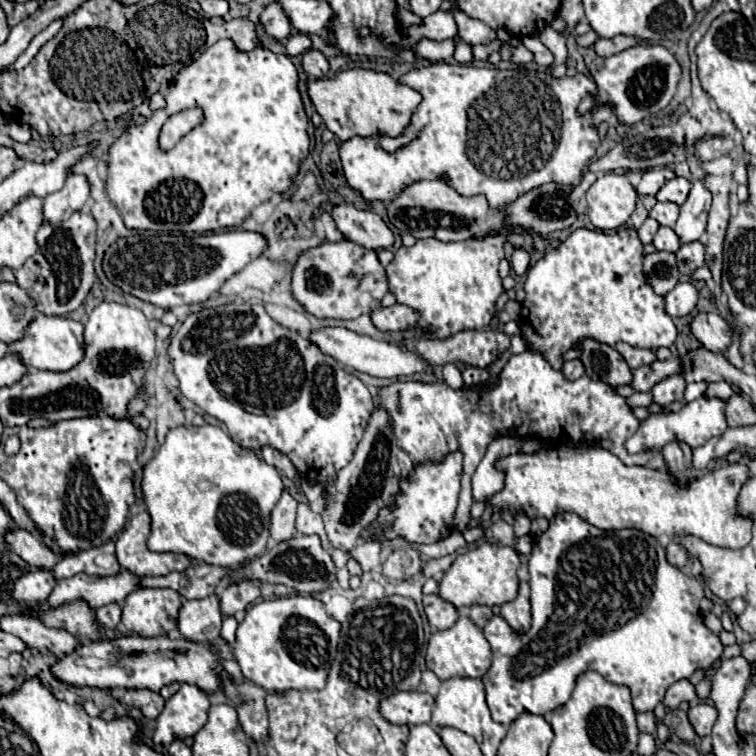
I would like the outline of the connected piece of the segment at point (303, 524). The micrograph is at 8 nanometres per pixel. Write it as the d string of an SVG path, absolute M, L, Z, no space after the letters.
M299 504L299 518L297 518L297 530L299 534L319 534L324 543L324 548L330 546L325 530L323 530L323 520L319 514L315 514L309 504Z

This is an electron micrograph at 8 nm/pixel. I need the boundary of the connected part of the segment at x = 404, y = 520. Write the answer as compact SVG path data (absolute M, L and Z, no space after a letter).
M449 452L439 462L427 460L415 464L413 472L401 478L399 494L395 494L391 504L381 508L377 518L369 524L371 542L405 538L407 544L433 544L447 538L453 528L453 518L459 504L461 476L463 476L461 452Z

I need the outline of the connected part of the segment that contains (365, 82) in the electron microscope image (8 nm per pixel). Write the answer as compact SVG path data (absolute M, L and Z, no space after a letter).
M363 68L345 70L335 78L313 80L307 84L307 92L327 128L341 142L349 140L349 136L369 138L383 134L397 138L409 126L409 120L417 110L417 104L421 104L421 94L417 90L401 84L397 78L385 72L363 70Z

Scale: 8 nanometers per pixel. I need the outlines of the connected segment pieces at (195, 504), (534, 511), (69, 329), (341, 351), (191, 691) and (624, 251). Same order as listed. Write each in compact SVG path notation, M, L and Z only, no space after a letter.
M185 424L173 428L155 456L145 464L141 490L151 516L149 550L179 552L215 566L235 566L265 552L269 540L269 514L283 492L283 482L273 466L267 466L257 452L237 446L219 426Z
M543 448L537 454L511 454L497 462L501 470L505 470L505 488L495 494L489 504L493 504L497 510L523 510L527 516L543 516L551 518L559 510L575 512L589 524L601 530L621 530L621 528L637 528L641 532L647 532L655 538L659 536L697 536L713 546L721 548L733 548L739 550L751 540L753 530L753 516L743 516L737 508L739 492L749 480L751 472L747 468L747 462L727 464L721 468L715 468L703 476L697 476L685 484L679 480L673 480L667 470L653 470L645 466L625 466L613 452L603 448Z
M37 314L29 328L25 328L23 338L7 344L7 354L17 354L25 366L41 370L69 370L83 358L83 324L63 316L45 316Z
M337 326L319 328L319 330L311 332L309 340L313 344L317 344L321 348L321 352L325 352L327 356L333 356L339 364L353 366L355 370L377 376L377 378L399 378L399 376L409 376L409 374L415 374L415 372L431 370L415 352L403 350L403 348L389 344L389 342L383 342L383 340L373 340L369 336L351 332L347 328L337 328Z
M181 684L179 692L165 702L165 708L157 718L153 742L169 746L177 738L195 736L205 726L209 708L211 698L205 690L195 684Z
M621 226L611 234L601 230L579 228L557 248L547 252L533 268L527 272L525 280L525 300L521 304L519 328L525 344L545 356L545 360L561 370L565 360L563 354L571 350L575 344L581 344L585 338L593 338L597 342L605 342L613 346L623 340L633 348L649 348L657 350L661 346L673 346L677 338L677 328L673 318L665 312L663 296L657 296L643 272L643 244L637 236L637 230L631 226Z

